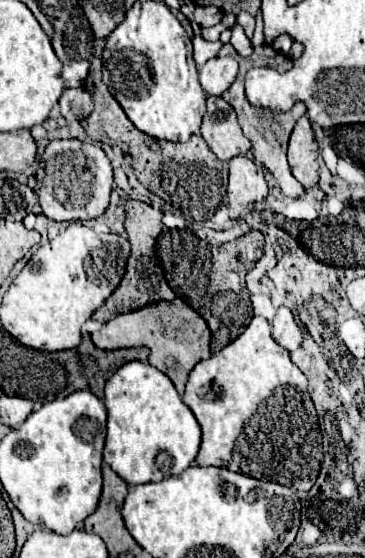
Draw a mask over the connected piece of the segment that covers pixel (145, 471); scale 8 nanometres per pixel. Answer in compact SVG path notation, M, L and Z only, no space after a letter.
M126 362L116 370L116 374L106 382L108 408L108 432L104 446L104 462L128 484L160 482L170 476L184 472L196 458L200 448L200 424L192 410L178 396L172 380L150 366L148 362Z

